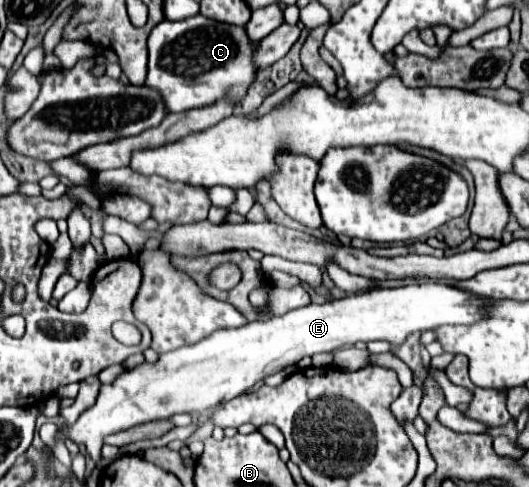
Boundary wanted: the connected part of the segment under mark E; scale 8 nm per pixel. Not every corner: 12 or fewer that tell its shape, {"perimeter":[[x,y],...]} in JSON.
{"perimeter":[[374,289],[218,329],[102,385],[56,439],[222,405],[302,357],[474,325],[486,297]]}

